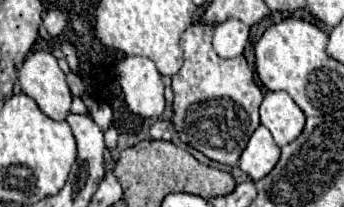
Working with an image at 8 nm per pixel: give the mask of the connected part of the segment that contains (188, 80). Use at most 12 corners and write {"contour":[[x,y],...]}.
{"contour":[[190,26],[172,76],[182,142],[236,166],[260,126],[244,56]]}

